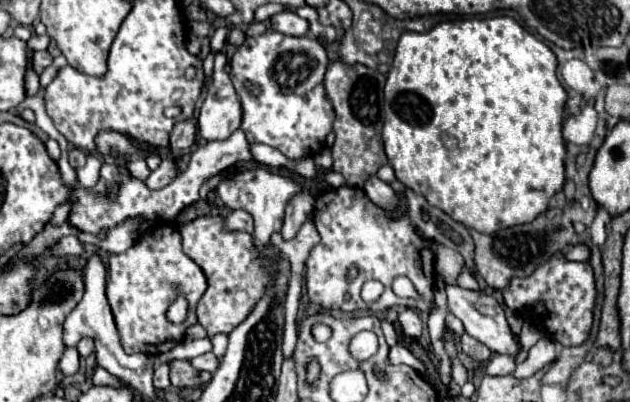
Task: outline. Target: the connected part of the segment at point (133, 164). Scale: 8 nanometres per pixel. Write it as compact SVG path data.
M134 157L134 161L130 159L128 163L124 163L124 167L126 167L126 169L130 171L130 175L136 177L136 179L146 179L148 173L150 173L150 169L146 167L146 161L144 161L142 157Z

